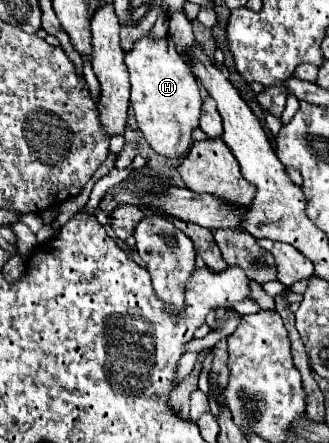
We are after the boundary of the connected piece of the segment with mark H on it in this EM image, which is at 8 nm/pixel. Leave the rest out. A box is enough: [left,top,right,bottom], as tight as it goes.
[125,35,201,159]

